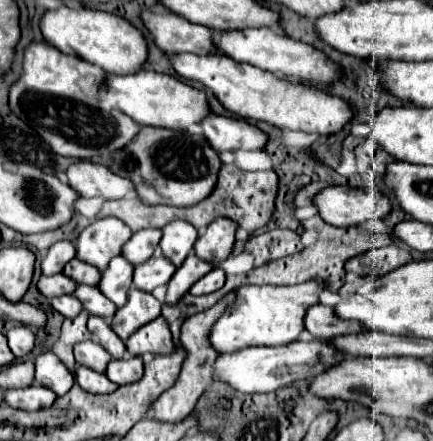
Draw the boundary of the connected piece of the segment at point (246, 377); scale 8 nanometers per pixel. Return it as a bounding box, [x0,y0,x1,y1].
[215,339,341,395]

